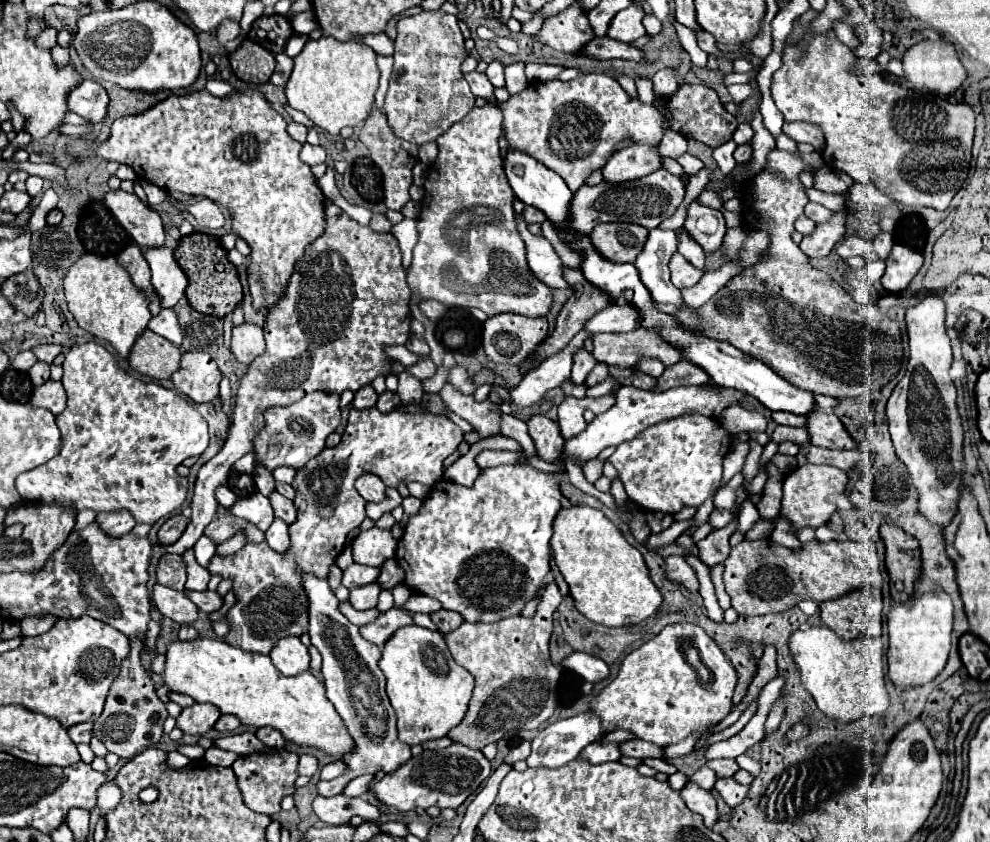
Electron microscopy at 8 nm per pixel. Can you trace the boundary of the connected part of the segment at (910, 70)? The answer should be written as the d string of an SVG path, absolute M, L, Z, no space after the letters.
M924 40L916 46L912 46L904 58L904 72L906 72L906 80L920 92L938 92L944 96L954 94L962 82L966 80L966 68L962 66L962 62L958 60L958 54L954 50L954 44L950 42L932 42L932 40Z

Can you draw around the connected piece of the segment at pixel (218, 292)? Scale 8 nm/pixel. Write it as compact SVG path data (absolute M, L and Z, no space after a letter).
M200 232L184 236L178 248L174 250L174 256L180 268L184 270L184 274L188 276L186 296L194 310L224 318L238 306L238 302L242 302L242 286L238 280L236 266L228 260L228 252L222 248L222 244L214 236L200 234Z

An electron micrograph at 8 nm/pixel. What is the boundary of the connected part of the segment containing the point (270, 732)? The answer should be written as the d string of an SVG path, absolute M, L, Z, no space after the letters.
M258 728L256 736L266 744L266 746L272 746L272 748L284 748L286 746L286 738L276 730L276 728Z

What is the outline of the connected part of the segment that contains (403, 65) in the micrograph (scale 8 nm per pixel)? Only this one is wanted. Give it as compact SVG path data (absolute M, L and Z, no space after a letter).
M434 10L400 18L392 58L394 68L384 110L388 116L388 126L396 136L418 146L434 142L454 122L462 120L462 116L472 110L474 94L460 72L460 64L466 58L466 48L456 16Z

